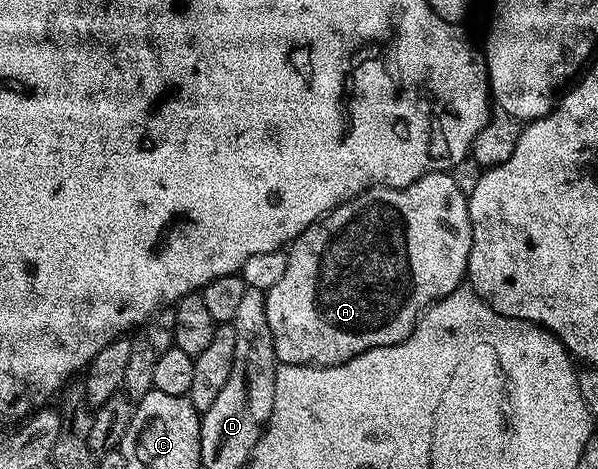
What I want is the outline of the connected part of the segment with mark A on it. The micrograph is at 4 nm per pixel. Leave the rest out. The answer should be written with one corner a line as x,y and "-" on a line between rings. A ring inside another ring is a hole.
453,173
425,174
420,180
399,190
387,186
376,186
372,190
365,190
360,197
345,202
343,206
337,206
331,214
327,214
318,222
313,222
302,235
294,239
286,256
288,268
284,268
284,276
280,276
280,281
265,291
266,315
268,328
272,328
275,359
283,366
343,366
348,360
372,348
400,344
414,331
423,312
429,306
433,306
435,302
439,302
444,296
448,296
463,285
468,268
468,252
471,248
470,203
467,194
456,188

